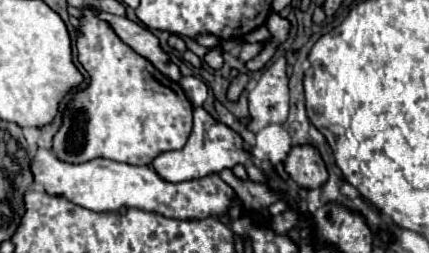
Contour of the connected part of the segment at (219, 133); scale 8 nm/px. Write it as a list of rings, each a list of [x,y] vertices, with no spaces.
[[[195,107],[193,111],[193,133],[187,141],[187,145],[179,151],[165,151],[159,157],[153,159],[151,167],[157,171],[157,175],[169,183],[181,183],[181,181],[193,181],[199,177],[207,177],[211,173],[219,173],[223,169],[233,169],[235,165],[249,163],[251,151],[245,147],[241,135],[237,135],[233,129],[229,129],[225,123],[215,121],[203,107]]]

